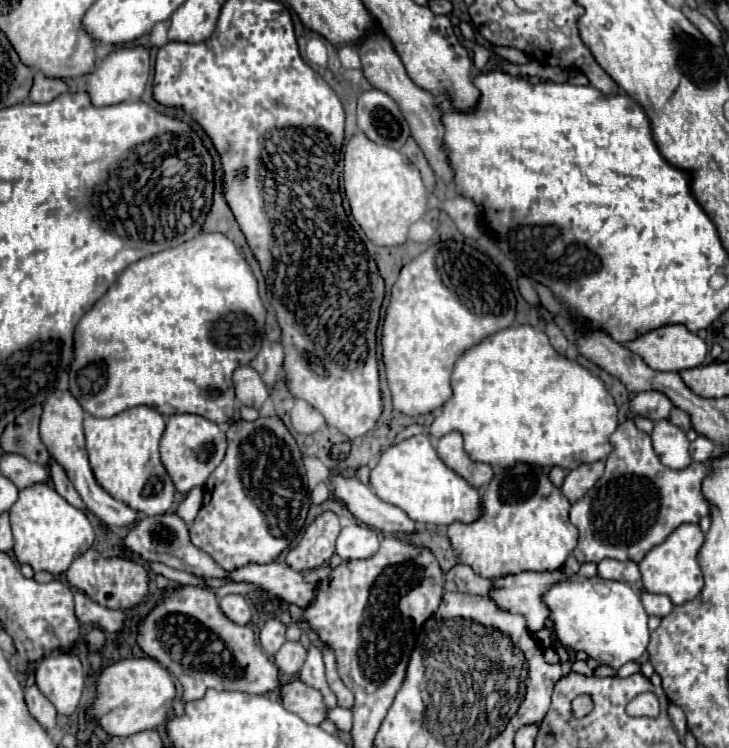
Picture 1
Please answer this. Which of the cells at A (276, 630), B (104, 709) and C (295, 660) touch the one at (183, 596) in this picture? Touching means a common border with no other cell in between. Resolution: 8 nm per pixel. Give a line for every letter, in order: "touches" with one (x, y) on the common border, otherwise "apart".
A: touches (261, 647)
B: touches (164, 667)
C: touches (275, 664)

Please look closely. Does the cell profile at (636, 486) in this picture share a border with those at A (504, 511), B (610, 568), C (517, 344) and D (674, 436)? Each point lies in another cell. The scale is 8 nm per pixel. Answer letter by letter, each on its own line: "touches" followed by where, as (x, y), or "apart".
A: touches (576, 527)
B: touches (618, 559)
C: touches (610, 440)
D: touches (660, 458)

